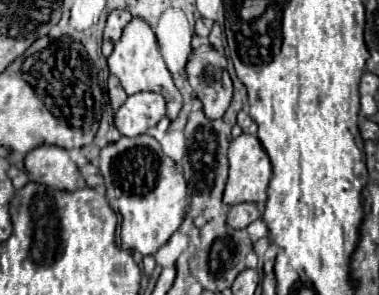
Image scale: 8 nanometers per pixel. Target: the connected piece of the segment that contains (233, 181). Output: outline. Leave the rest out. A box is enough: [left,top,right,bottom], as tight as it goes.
[224,133,272,205]

